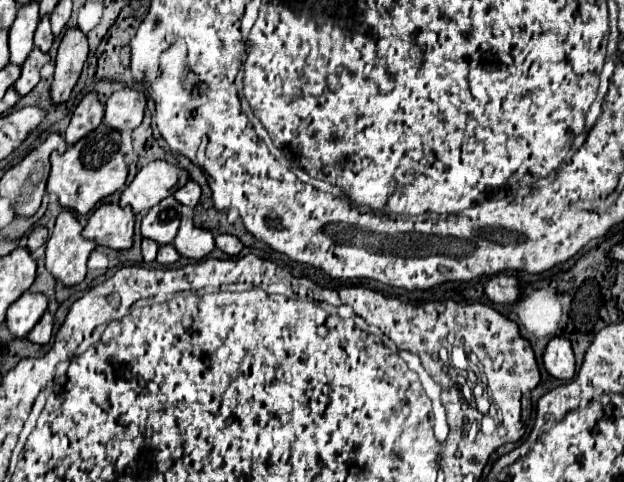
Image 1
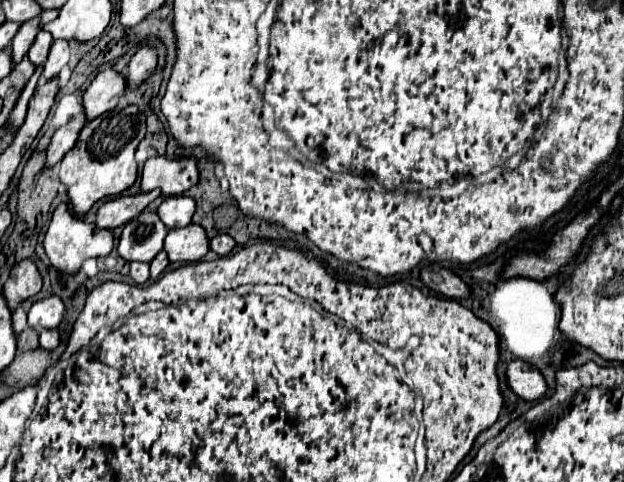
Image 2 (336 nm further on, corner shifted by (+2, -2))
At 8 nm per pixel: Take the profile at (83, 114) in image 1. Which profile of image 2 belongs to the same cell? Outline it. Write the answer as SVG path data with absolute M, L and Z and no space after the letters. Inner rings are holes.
M106 68L98 72L84 92L82 106L84 106L86 120L90 122L108 110L114 110L124 90L126 90L124 74L116 72L114 68Z

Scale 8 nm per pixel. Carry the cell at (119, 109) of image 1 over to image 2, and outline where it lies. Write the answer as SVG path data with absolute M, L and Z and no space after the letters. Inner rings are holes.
M142 46L142 48L130 58L128 72L126 72L126 84L128 84L130 88L140 86L140 84L154 72L156 62L158 62L156 50L154 50L152 46Z

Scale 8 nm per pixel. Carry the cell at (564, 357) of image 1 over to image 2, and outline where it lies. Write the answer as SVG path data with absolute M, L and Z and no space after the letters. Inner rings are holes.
M524 360L510 362L506 376L510 388L524 400L540 400L548 390L544 374Z

